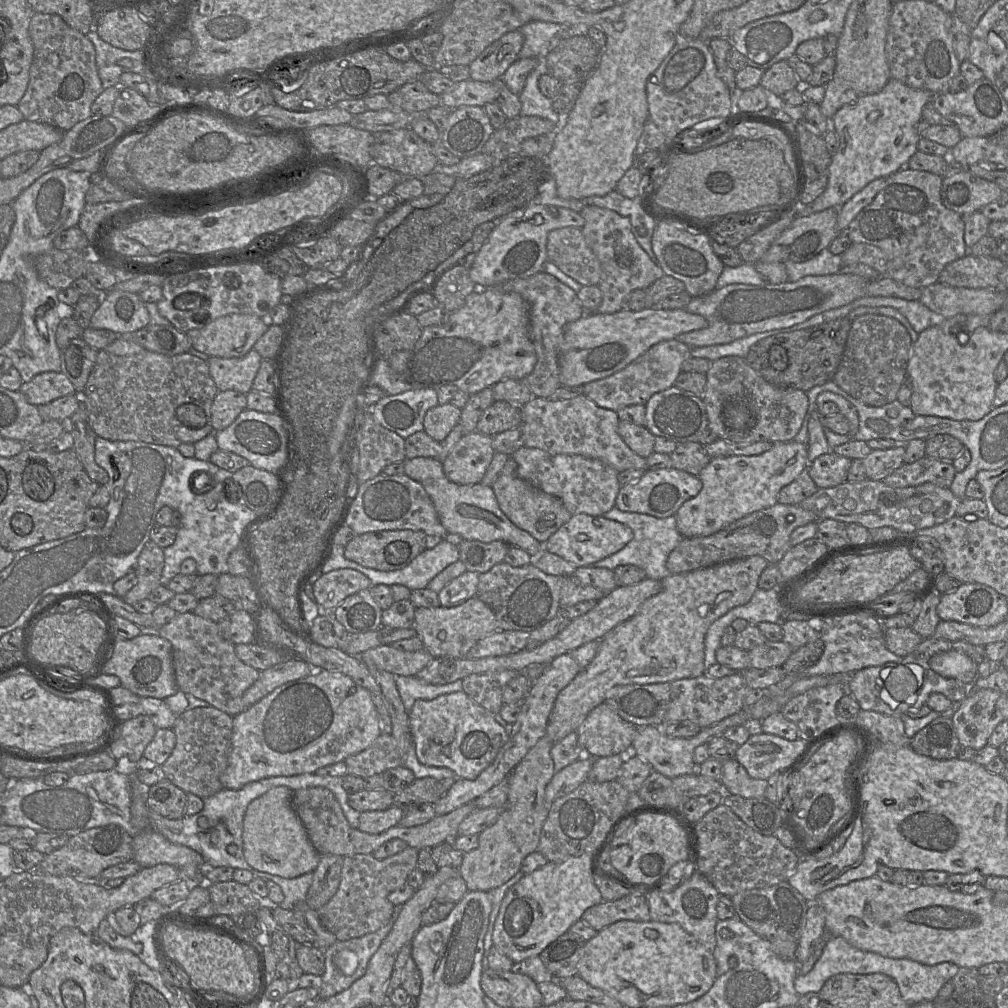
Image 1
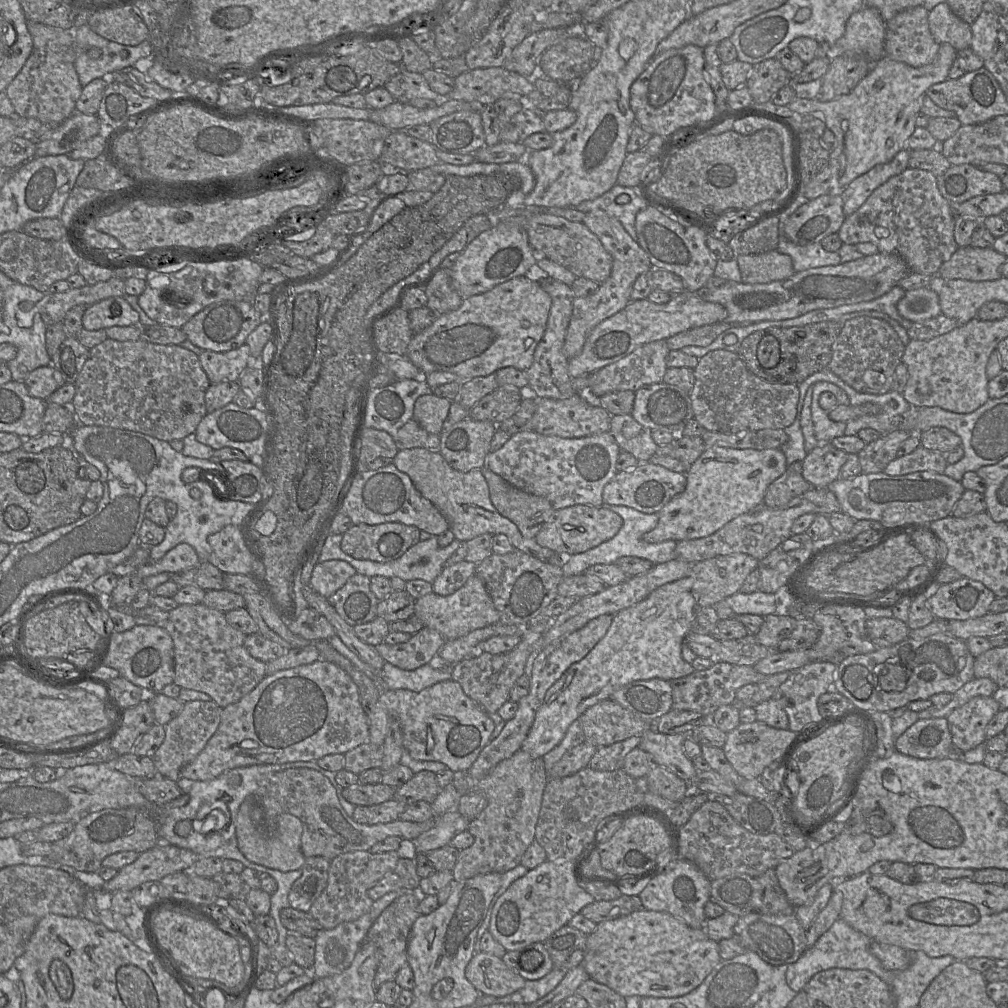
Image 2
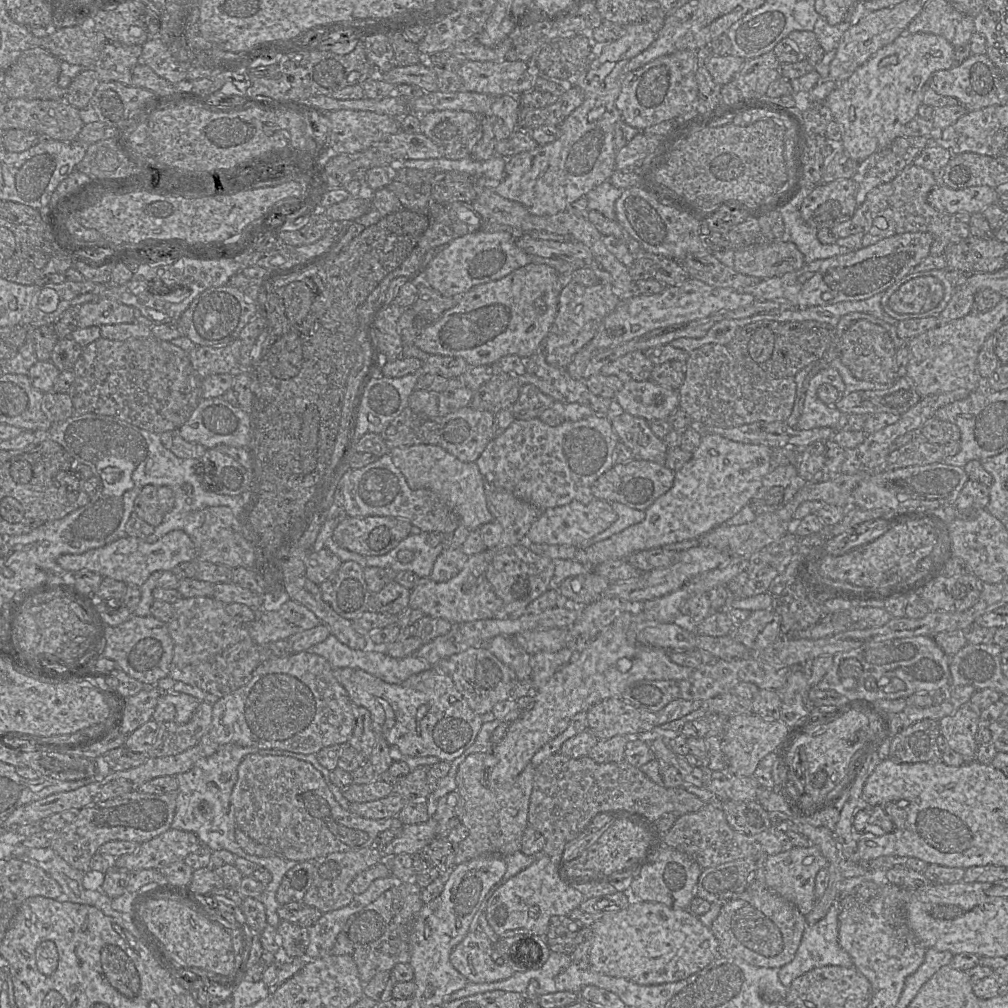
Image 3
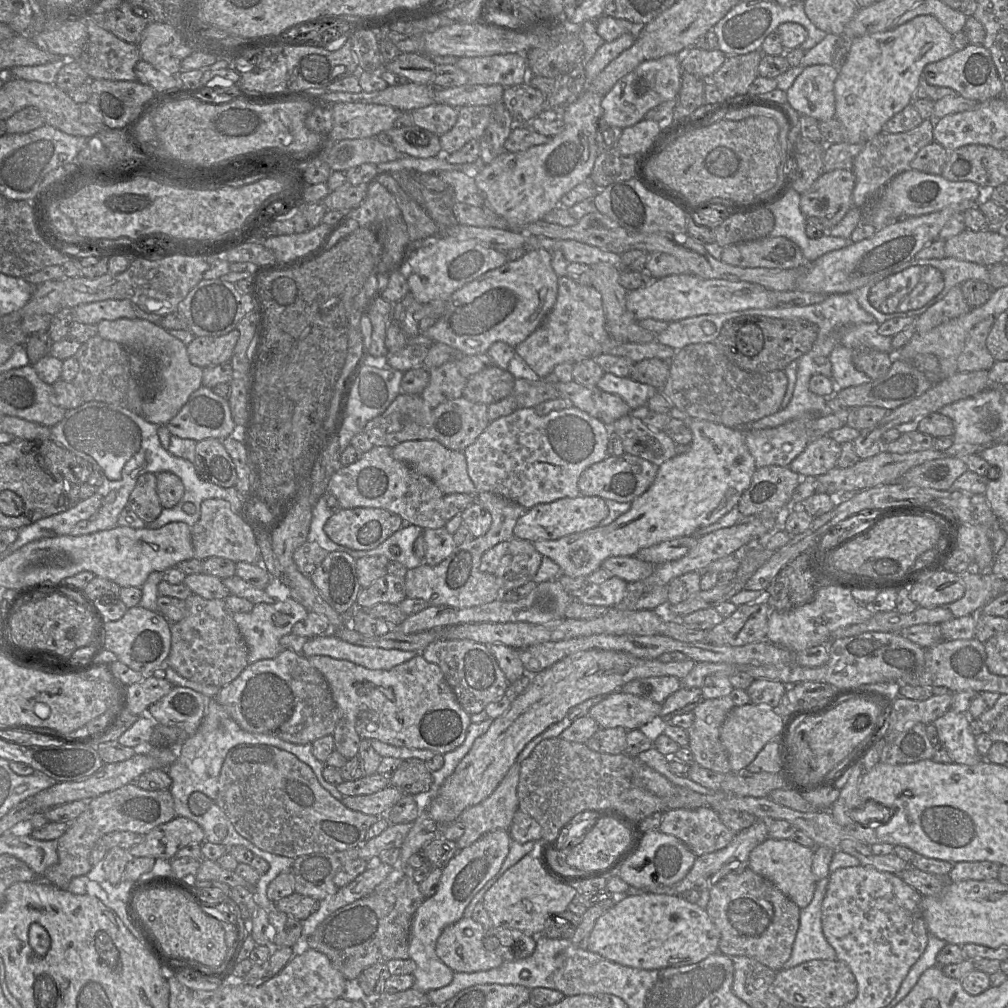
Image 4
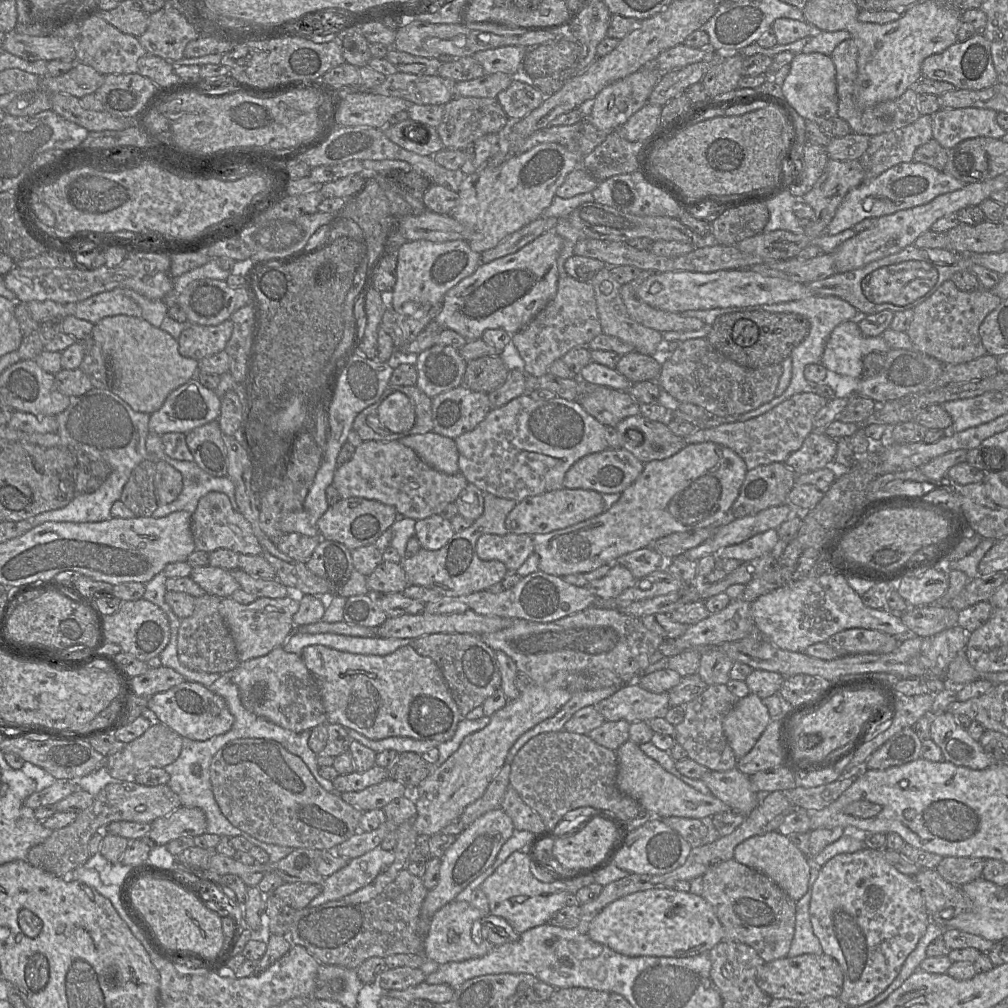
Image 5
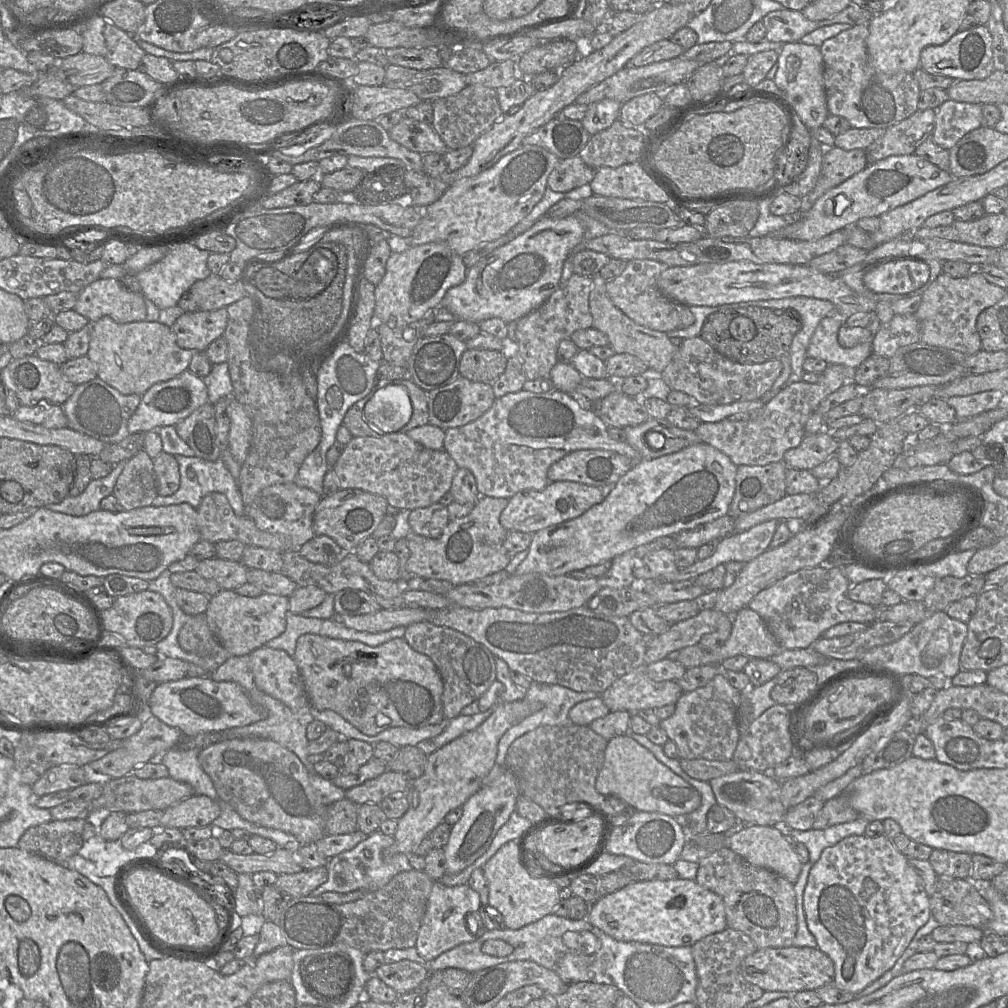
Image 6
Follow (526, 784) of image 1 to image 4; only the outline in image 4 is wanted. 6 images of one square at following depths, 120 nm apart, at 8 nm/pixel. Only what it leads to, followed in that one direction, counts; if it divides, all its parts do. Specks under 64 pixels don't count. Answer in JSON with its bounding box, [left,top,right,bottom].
[456,763,521,851]

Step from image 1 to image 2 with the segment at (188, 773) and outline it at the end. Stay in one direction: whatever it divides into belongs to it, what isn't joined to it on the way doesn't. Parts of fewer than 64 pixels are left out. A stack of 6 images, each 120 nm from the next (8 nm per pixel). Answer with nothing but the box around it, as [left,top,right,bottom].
[152,701,222,782]

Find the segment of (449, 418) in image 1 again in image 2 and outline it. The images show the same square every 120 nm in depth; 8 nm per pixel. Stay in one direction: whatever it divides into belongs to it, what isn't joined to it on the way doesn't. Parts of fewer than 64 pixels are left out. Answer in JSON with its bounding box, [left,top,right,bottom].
[413,394,451,435]

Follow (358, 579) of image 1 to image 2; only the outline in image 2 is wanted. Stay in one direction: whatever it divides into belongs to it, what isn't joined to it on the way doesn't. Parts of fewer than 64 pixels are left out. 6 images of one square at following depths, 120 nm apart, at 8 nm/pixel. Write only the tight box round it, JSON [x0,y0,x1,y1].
[309,560,356,599]

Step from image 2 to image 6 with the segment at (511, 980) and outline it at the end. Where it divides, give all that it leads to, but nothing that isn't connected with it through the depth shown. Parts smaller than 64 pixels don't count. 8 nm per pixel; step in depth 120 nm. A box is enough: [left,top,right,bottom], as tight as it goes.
[415,881,486,961]

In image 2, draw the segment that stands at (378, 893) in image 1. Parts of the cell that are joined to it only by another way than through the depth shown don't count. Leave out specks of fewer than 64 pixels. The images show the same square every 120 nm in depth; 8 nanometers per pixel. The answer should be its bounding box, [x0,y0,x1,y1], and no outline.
[309,851,400,929]

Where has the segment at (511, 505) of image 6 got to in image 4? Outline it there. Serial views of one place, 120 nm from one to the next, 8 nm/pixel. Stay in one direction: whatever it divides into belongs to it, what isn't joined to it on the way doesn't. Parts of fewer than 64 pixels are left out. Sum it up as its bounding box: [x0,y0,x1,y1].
[513,495,609,540]

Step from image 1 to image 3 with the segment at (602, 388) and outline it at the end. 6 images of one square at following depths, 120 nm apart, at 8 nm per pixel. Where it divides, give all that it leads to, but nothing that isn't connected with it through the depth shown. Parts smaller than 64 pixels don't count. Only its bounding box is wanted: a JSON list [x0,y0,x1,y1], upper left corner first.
[600,351,654,382]

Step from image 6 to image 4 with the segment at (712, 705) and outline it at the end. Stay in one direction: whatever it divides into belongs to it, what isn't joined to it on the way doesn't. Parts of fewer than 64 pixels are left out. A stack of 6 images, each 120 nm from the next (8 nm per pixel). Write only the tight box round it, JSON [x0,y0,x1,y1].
[686,696,734,772]

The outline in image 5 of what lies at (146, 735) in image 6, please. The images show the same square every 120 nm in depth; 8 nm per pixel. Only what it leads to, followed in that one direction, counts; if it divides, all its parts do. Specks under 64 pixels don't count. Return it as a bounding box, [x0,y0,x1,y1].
[107,722,183,781]

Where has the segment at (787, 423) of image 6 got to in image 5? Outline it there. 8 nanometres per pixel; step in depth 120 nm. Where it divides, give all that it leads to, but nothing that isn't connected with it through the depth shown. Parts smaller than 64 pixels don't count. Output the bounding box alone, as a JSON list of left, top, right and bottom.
[684,393,827,470]

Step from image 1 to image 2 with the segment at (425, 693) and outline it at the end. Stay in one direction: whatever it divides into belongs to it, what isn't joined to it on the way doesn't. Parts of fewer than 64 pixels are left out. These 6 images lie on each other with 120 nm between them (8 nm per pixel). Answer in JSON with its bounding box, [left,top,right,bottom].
[380,654,450,692]

